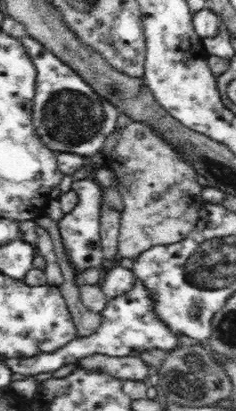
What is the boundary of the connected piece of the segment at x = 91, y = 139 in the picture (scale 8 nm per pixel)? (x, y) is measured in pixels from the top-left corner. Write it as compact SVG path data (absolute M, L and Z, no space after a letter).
M30 36L18 39L37 72L33 126L39 140L55 152L72 152L83 157L98 154L106 138L117 129L117 120L120 116L117 107L99 96L78 73L37 40Z

